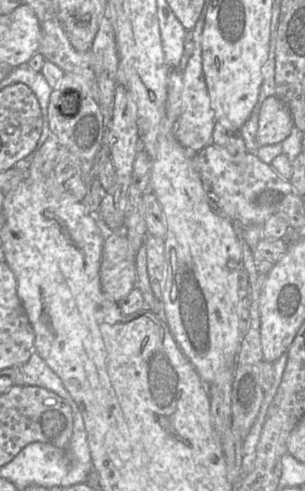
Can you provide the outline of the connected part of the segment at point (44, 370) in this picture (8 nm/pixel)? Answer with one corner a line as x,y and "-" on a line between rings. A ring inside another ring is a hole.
35,352
23,365
23,379
24,385
42,387
56,393
69,404
72,412
78,412
77,404
65,389
61,379

